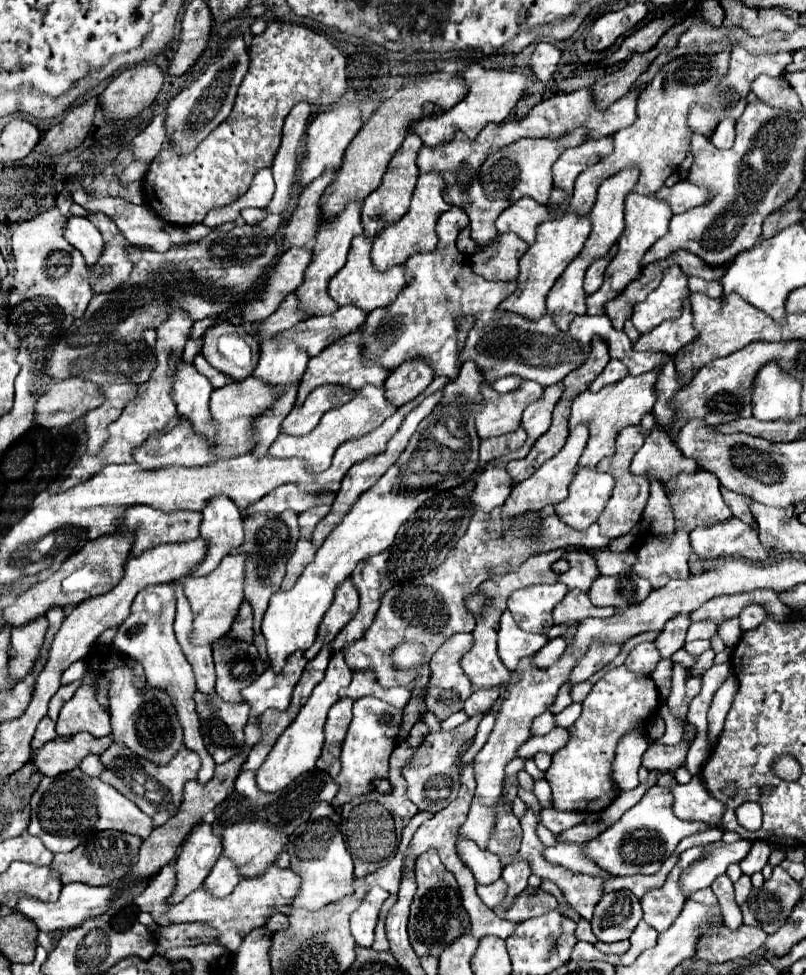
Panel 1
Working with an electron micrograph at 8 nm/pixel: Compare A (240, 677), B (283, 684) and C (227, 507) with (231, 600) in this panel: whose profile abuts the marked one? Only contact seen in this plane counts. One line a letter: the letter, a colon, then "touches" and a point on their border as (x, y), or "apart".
A: touches (219, 639)
B: apart
C: touches (215, 567)

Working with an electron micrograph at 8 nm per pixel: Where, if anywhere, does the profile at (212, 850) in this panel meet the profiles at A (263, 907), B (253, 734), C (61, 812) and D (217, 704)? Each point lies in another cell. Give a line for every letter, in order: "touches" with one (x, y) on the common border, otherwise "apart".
A: touches (174, 888)
B: touches (184, 840)
C: apart
D: apart

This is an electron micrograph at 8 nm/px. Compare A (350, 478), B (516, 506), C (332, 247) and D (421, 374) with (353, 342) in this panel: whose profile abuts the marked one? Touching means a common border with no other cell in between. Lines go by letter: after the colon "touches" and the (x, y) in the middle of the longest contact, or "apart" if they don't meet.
A: apart
B: apart
C: apart
D: touches (386, 378)

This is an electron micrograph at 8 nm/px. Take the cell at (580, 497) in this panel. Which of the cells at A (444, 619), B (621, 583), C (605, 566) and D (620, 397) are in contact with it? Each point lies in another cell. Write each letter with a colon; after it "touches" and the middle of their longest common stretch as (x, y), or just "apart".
A: touches (569, 525)
B: apart
C: apart
D: touches (587, 467)

